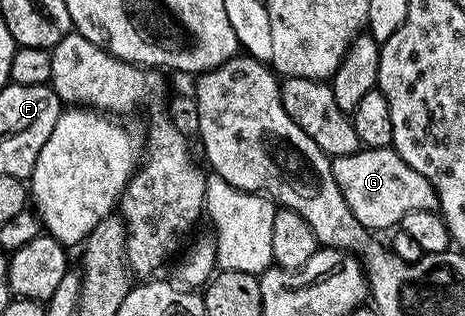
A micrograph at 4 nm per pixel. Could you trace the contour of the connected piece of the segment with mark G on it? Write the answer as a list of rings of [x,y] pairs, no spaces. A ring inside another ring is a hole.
[[[394,147],[363,148],[348,156],[336,156],[331,161],[331,169],[341,194],[345,194],[345,202],[349,202],[349,210],[353,210],[353,218],[368,230],[394,229],[409,210],[432,210],[436,207],[437,197],[425,174],[417,174],[413,166],[397,155]]]

